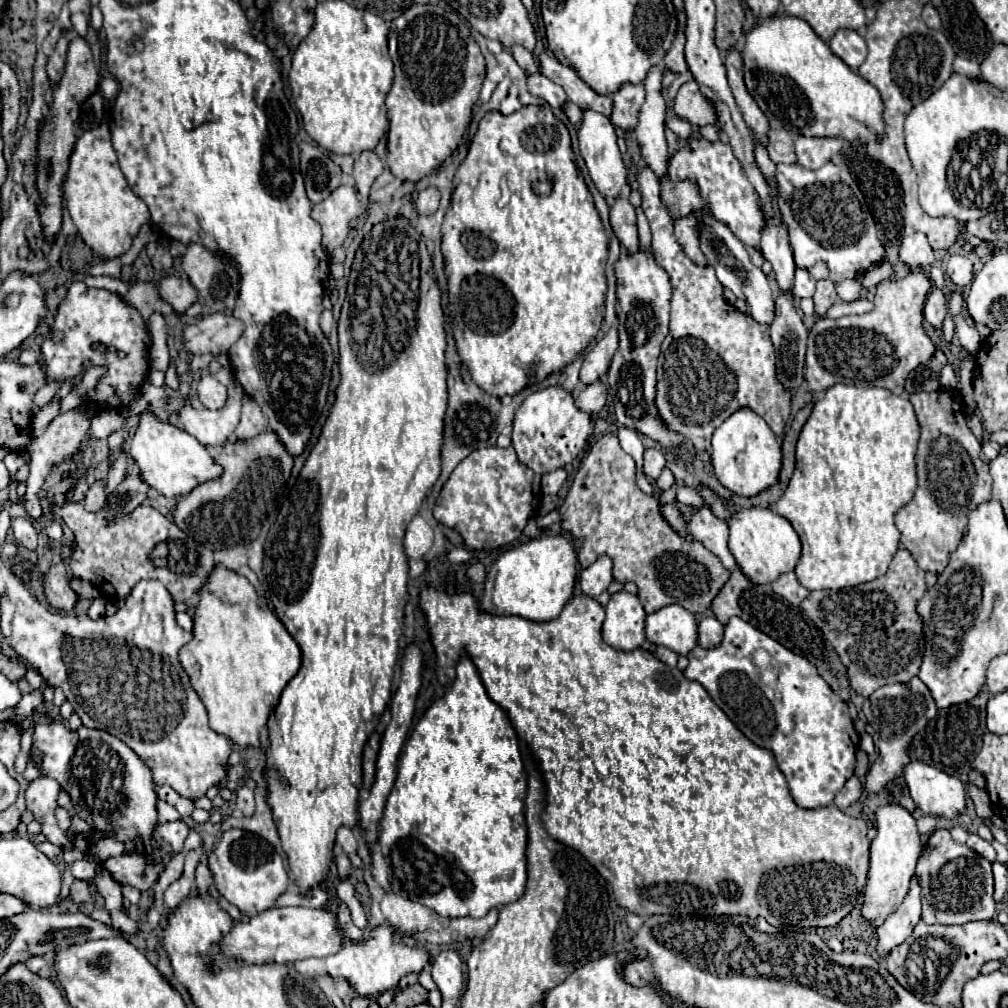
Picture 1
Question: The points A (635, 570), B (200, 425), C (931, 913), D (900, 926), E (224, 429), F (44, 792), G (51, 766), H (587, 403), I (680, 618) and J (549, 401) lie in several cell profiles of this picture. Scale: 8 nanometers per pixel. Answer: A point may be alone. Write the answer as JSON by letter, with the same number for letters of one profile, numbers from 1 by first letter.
{"A":1,"B":2,"C":3,"D":4,"E":2,"F":5,"G":6,"H":7,"I":8,"J":9}

